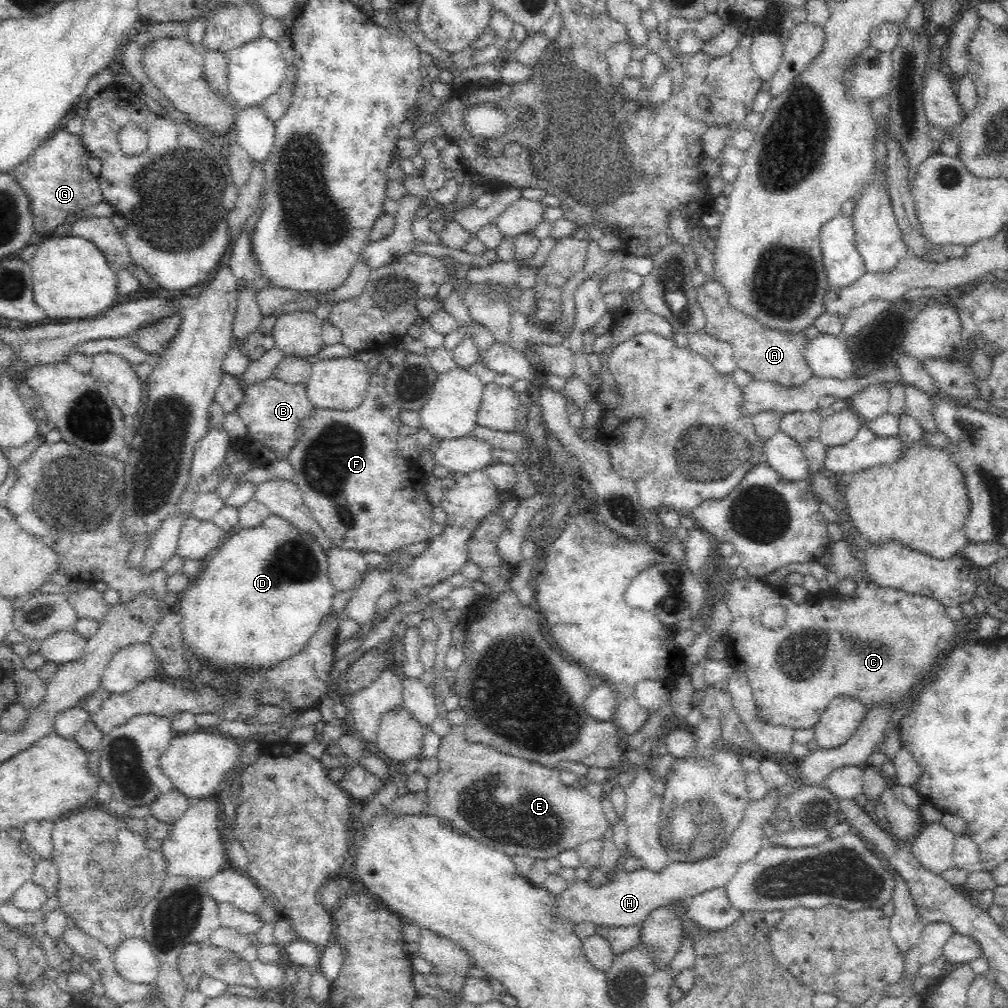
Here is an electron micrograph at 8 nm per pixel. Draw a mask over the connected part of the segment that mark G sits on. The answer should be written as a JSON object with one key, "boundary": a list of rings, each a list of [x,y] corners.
{"boundary":[[[61,127],[10,172],[28,197],[37,242],[66,234],[68,216],[78,216],[104,202],[99,175],[88,168],[90,157],[81,136],[70,134]]]}

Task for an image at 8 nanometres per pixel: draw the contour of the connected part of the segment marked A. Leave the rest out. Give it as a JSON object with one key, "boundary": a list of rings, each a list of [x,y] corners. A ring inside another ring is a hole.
{"boundary":[[[710,279],[699,289],[697,299],[705,312],[704,330],[714,338],[727,342],[733,350],[738,369],[750,372],[756,381],[778,383],[780,386],[796,387],[814,376],[805,357],[809,337],[804,333],[786,333],[764,327],[756,321],[732,309],[728,305],[728,293],[720,283]]]}

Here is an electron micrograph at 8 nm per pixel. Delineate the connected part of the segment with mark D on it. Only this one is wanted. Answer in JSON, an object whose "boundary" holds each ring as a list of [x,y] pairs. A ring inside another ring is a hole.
{"boundary":[[[270,516],[262,526],[252,528],[252,530],[236,530],[233,536],[226,539],[216,552],[214,552],[204,562],[202,573],[196,576],[188,589],[182,593],[180,601],[180,614],[182,621],[180,622],[180,632],[182,642],[185,648],[190,650],[195,659],[200,662],[202,667],[206,667],[210,673],[218,675],[238,675],[242,668],[250,668],[250,670],[270,670],[272,666],[280,664],[282,660],[290,658],[292,655],[298,654],[302,650],[310,637],[316,632],[320,623],[332,613],[333,599],[335,598],[334,587],[328,578],[328,556],[323,552],[318,542],[315,542],[311,536],[303,536],[299,534],[286,520],[278,516]]]}

